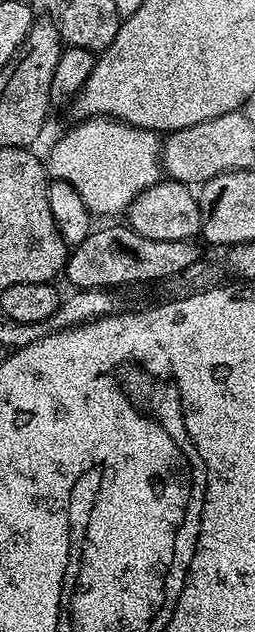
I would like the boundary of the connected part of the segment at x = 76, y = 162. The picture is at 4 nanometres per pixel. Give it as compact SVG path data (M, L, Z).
M87 118L77 124L51 148L50 155L45 155L47 175L55 182L72 184L91 215L125 215L132 200L163 177L163 139L153 130L136 128L114 118Z

